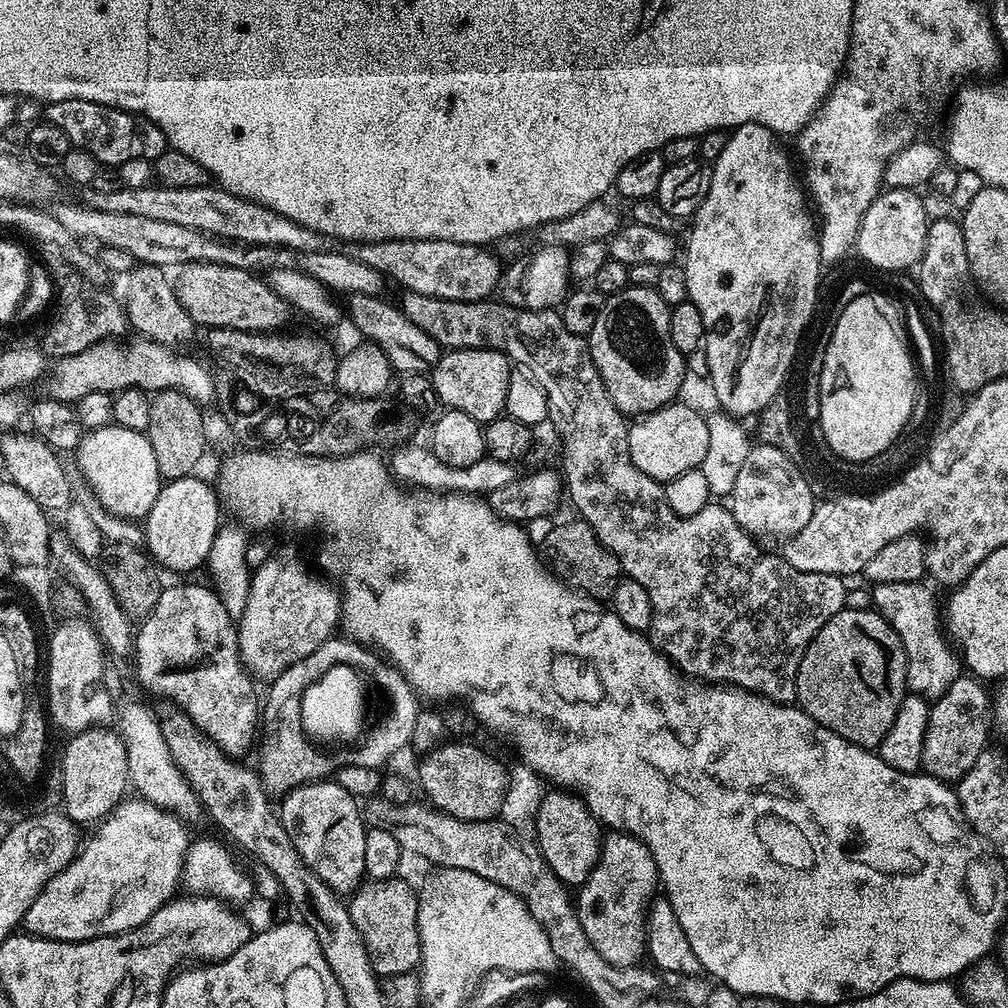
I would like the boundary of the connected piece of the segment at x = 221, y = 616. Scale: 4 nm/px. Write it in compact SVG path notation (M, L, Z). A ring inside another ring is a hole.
M176 584L173 588L165 587L158 598L158 606L139 625L134 636L134 657L136 656L136 672L140 675L140 684L148 692L153 692L156 696L161 696L164 700L169 700L172 706L189 716L200 731L205 732L217 746L233 758L244 758L244 755L252 748L252 739L257 739L258 725L262 720L262 704L256 701L256 688L253 677L246 671L244 664L240 660L240 643L236 637L238 628L234 619L226 612L226 607L222 604L211 587L203 588L200 584Z

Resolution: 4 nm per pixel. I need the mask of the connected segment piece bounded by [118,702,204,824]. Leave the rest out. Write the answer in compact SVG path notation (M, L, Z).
M130 702L118 714L118 732L127 750L127 770L131 787L138 790L137 795L141 799L148 800L151 804L164 808L179 816L185 823L196 822L204 814L203 804L200 803L198 794L173 759L168 744L162 735L162 730L157 713L153 713L146 705L140 702Z

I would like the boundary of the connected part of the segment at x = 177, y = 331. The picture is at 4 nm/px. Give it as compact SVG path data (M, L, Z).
M156 264L135 265L127 273L124 280L126 296L124 295L124 309L129 325L139 331L139 335L159 342L168 347L184 346L196 331L196 325L184 311L177 297L175 285L167 278L167 271Z

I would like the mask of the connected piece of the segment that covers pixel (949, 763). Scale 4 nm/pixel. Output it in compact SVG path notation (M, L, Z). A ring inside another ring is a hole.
M961 674L944 694L938 697L928 709L928 725L922 750L923 771L937 780L959 782L978 762L978 754L989 747L988 727L994 724L994 704L990 692L979 679Z

